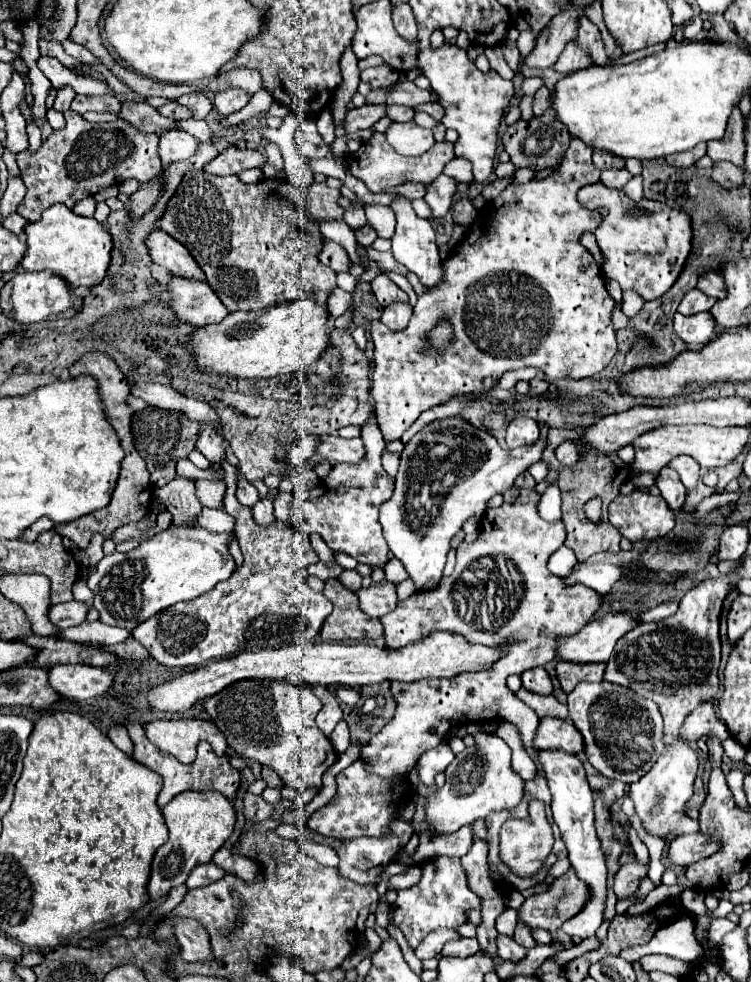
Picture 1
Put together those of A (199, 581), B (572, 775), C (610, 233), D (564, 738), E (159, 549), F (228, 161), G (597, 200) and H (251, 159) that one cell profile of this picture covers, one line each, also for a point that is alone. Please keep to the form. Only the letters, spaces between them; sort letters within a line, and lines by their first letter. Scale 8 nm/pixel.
A E
B
C G
D
F H

